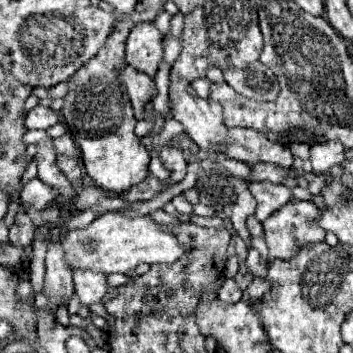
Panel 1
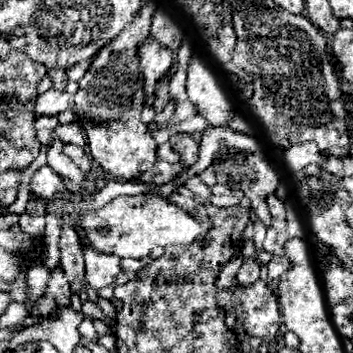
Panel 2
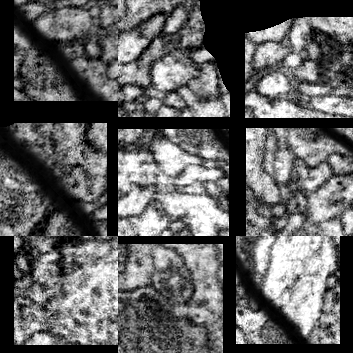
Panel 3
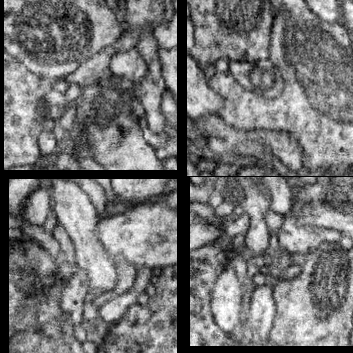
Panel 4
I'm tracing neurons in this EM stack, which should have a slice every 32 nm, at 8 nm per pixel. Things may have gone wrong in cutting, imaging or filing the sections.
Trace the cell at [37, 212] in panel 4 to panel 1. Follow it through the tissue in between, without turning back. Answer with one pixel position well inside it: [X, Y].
[35, 193]

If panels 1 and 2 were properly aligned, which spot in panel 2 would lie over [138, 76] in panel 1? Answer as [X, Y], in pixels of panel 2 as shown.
[161, 53]

